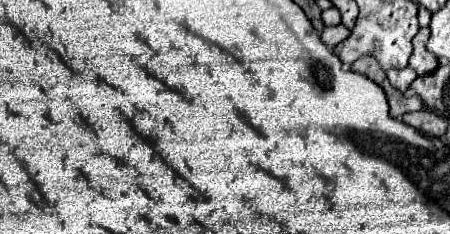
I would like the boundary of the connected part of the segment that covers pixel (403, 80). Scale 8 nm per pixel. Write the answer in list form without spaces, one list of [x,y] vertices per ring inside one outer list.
[[[405,67],[405,69],[391,69],[391,71],[387,71],[387,77],[389,77],[389,81],[391,81],[391,85],[395,89],[407,91],[407,87],[413,83],[417,73],[411,67]]]

